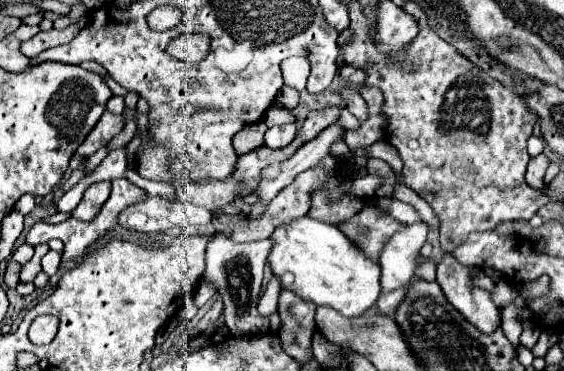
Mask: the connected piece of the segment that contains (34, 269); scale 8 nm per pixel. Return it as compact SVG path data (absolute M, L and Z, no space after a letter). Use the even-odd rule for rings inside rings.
M34 247L32 259L21 268L20 280L22 282L33 282L35 277L42 271L41 259L48 250L49 247Z

